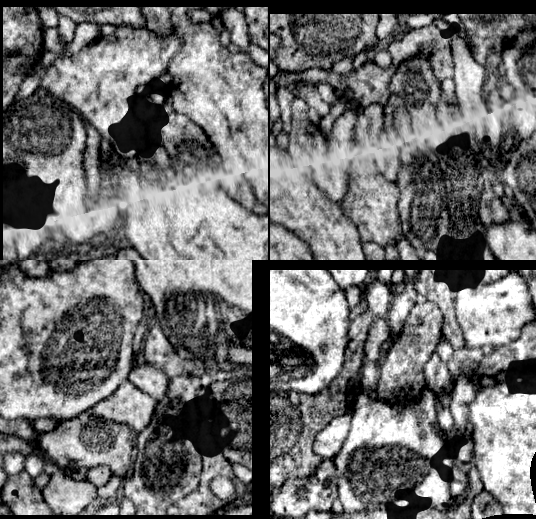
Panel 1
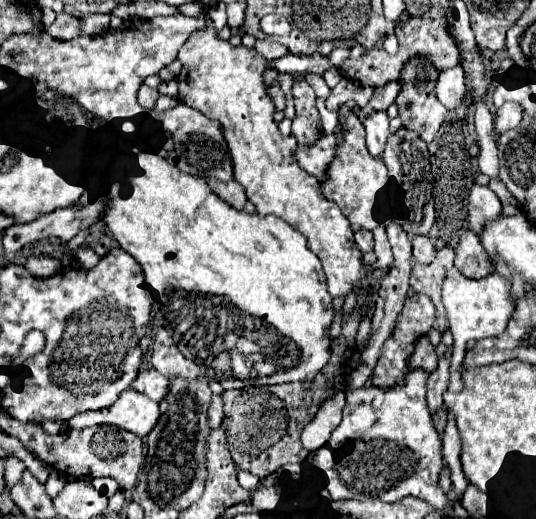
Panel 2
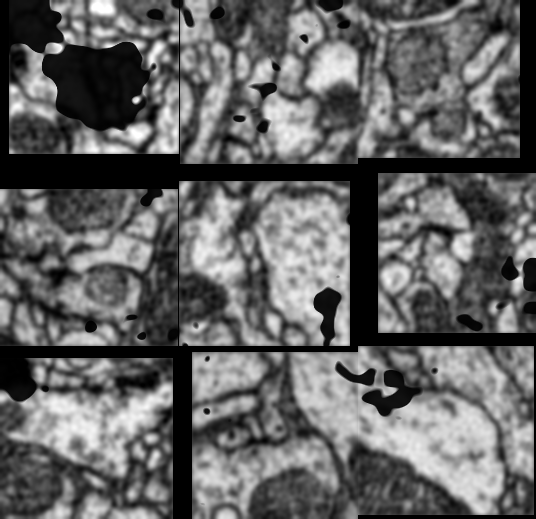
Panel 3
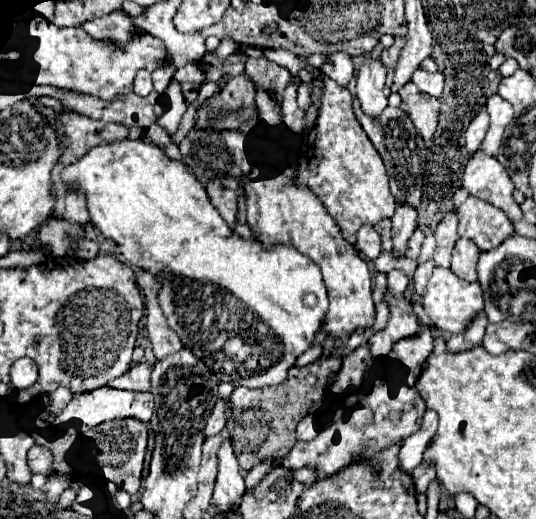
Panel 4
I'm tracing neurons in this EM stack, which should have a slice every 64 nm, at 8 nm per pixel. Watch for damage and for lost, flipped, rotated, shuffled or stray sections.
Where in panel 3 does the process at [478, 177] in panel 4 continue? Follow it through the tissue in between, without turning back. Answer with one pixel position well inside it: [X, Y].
[507, 326]

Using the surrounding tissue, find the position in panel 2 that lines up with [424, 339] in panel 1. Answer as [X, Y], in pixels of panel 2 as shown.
[415, 332]

